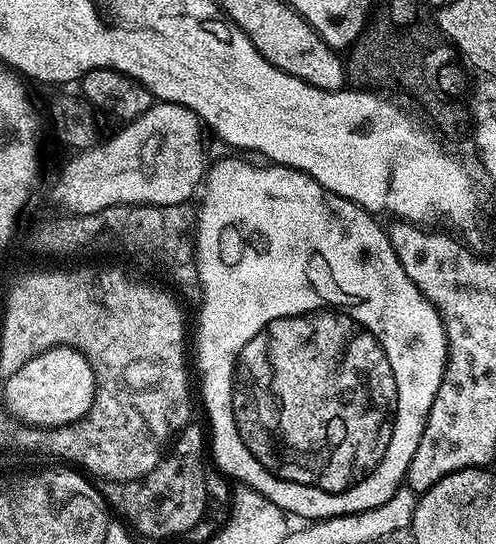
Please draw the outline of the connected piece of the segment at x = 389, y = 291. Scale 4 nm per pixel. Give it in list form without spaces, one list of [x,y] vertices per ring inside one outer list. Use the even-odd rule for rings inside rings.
[[[226,156],[226,157],[224,157],[224,158],[223,158],[223,160],[218,160],[218,161],[216,161],[216,162],[215,162],[215,164],[214,164],[214,161],[213,161],[213,163],[211,163],[211,164],[210,164],[210,165],[209,165],[209,167],[207,167],[207,169],[206,169],[206,173],[205,173],[205,179],[204,179],[204,187],[203,187],[203,188],[202,188],[202,189],[201,189],[201,192],[200,192],[200,198],[201,198],[201,196],[202,196],[202,205],[200,205],[200,206],[199,206],[199,205],[197,205],[197,208],[196,208],[196,227],[195,227],[195,228],[194,228],[194,229],[193,229],[193,232],[192,232],[192,239],[193,239],[193,242],[194,242],[194,263],[195,263],[195,264],[197,264],[197,265],[198,265],[198,285],[200,285],[200,286],[201,286],[201,288],[202,288],[202,299],[201,299],[201,301],[200,301],[200,307],[202,307],[202,309],[200,309],[200,310],[199,310],[199,312],[198,312],[198,372],[199,372],[199,374],[200,374],[200,375],[202,375],[202,400],[203,400],[203,402],[204,402],[204,403],[206,403],[206,416],[207,416],[207,418],[208,418],[208,419],[210,419],[210,428],[209,428],[209,424],[208,424],[208,444],[209,444],[209,447],[210,447],[210,448],[211,448],[211,449],[212,449],[212,456],[213,456],[213,452],[214,452],[214,460],[215,460],[215,461],[214,461],[214,460],[213,460],[213,463],[214,463],[214,464],[215,464],[215,465],[217,465],[217,467],[218,467],[218,468],[219,468],[219,469],[221,469],[221,471],[222,471],[222,472],[223,472],[223,473],[225,473],[225,475],[226,475],[226,476],[227,476],[227,477],[229,477],[229,479],[230,479],[230,480],[231,480],[231,481],[234,481],[234,482],[237,482],[237,483],[238,483],[238,484],[246,484],[246,485],[248,485],[248,487],[250,487],[250,488],[251,488],[251,489],[252,489],[252,490],[256,490],[256,491],[257,491],[257,492],[259,492],[259,493],[260,493],[260,494],[264,494],[264,498],[268,498],[268,499],[269,499],[269,500],[271,500],[271,501],[272,501],[272,502],[276,502],[276,506],[280,506],[280,507],[281,507],[281,508],[282,508],[282,510],[283,510],[283,512],[285,512],[285,513],[287,513],[287,514],[289,514],[289,515],[290,515],[290,516],[291,516],[291,517],[294,517],[294,516],[303,516],[303,518],[304,518],[304,519],[303,519],[303,521],[306,521],[306,522],[313,522],[313,521],[315,521],[315,520],[324,520],[324,519],[326,519],[326,517],[327,517],[327,516],[343,516],[343,515],[344,515],[344,514],[352,514],[352,513],[353,513],[353,512],[359,512],[359,511],[360,511],[360,510],[372,510],[372,509],[373,509],[373,508],[375,508],[375,507],[376,507],[376,506],[380,506],[380,505],[381,505],[381,504],[383,504],[383,503],[384,503],[384,502],[388,502],[388,498],[392,498],[392,494],[393,494],[393,493],[394,493],[394,492],[395,492],[395,490],[396,490],[396,489],[398,489],[398,488],[399,488],[399,486],[400,486],[400,485],[401,485],[401,484],[402,484],[402,483],[403,483],[403,481],[405,481],[405,478],[406,478],[406,471],[407,471],[407,470],[408,470],[408,466],[409,466],[409,465],[410,465],[410,463],[411,463],[411,462],[412,462],[412,454],[416,454],[416,446],[420,446],[420,434],[424,434],[424,426],[425,426],[425,425],[426,425],[426,419],[427,419],[427,418],[428,418],[428,410],[432,410],[432,402],[433,402],[433,401],[434,401],[434,399],[435,399],[435,398],[436,398],[436,390],[440,390],[440,382],[441,382],[441,381],[442,381],[442,378],[443,378],[443,376],[444,376],[444,370],[445,370],[445,369],[446,369],[446,331],[445,331],[445,330],[444,330],[444,326],[443,326],[443,325],[442,325],[442,319],[441,319],[441,318],[440,318],[440,316],[439,316],[439,314],[438,314],[438,312],[437,312],[437,311],[436,311],[436,309],[435,309],[435,308],[433,308],[433,306],[431,306],[431,304],[429,304],[429,303],[428,303],[428,301],[427,301],[427,300],[426,300],[426,299],[425,299],[425,298],[424,298],[424,294],[420,294],[420,290],[416,290],[416,286],[415,286],[415,285],[414,285],[414,283],[413,283],[413,282],[412,282],[412,278],[408,278],[408,274],[404,274],[404,266],[400,266],[400,258],[396,258],[396,250],[392,250],[392,242],[391,242],[391,241],[390,241],[390,237],[389,237],[389,235],[388,235],[388,232],[387,232],[387,229],[386,229],[386,228],[385,228],[385,227],[383,227],[383,228],[381,228],[381,226],[380,226],[380,225],[378,225],[378,224],[377,224],[377,222],[376,222],[376,221],[374,221],[374,220],[377,220],[377,219],[375,219],[375,217],[374,217],[374,216],[373,216],[373,215],[371,215],[371,213],[369,213],[369,212],[367,212],[367,211],[366,211],[366,209],[364,209],[364,208],[360,208],[360,207],[358,207],[358,205],[356,205],[356,204],[354,204],[354,203],[352,203],[352,201],[351,201],[351,200],[345,200],[345,199],[344,199],[344,198],[340,198],[340,197],[339,197],[339,196],[337,196],[337,195],[336,195],[336,194],[332,194],[332,193],[331,193],[331,192],[329,192],[329,190],[328,190],[328,189],[327,189],[327,188],[325,188],[325,187],[324,187],[324,186],[320,186],[320,182],[316,182],[316,181],[315,181],[315,180],[313,180],[313,179],[312,179],[312,177],[310,177],[310,176],[309,176],[309,175],[308,175],[308,174],[304,174],[304,173],[303,173],[303,172],[301,172],[301,171],[300,171],[300,170],[296,170],[296,169],[295,169],[295,168],[285,168],[285,166],[283,166],[283,165],[282,165],[282,164],[272,164],[272,163],[269,163],[269,162],[258,162],[258,163],[262,163],[262,164],[249,164],[249,162],[248,162],[248,161],[246,161],[246,160],[237,160],[237,158],[236,158],[236,157],[234,157],[234,156]]]

